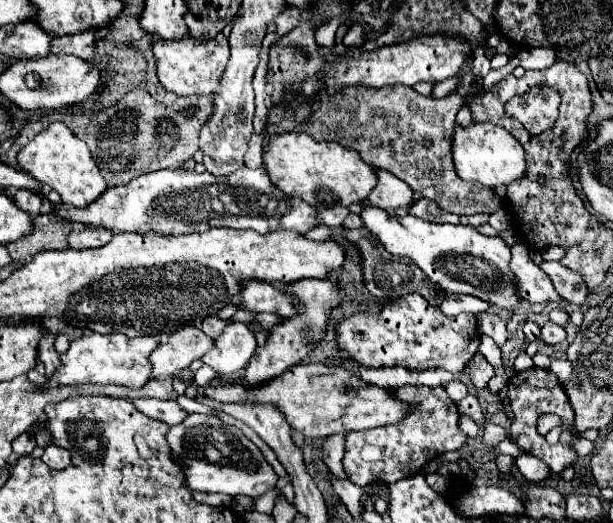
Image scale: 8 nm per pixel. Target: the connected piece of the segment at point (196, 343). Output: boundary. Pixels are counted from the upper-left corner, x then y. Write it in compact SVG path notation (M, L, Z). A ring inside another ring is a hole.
M184 327L168 337L166 343L160 343L150 355L152 377L164 379L170 375L178 375L192 361L202 359L206 351L210 351L214 339L202 333L198 327Z

